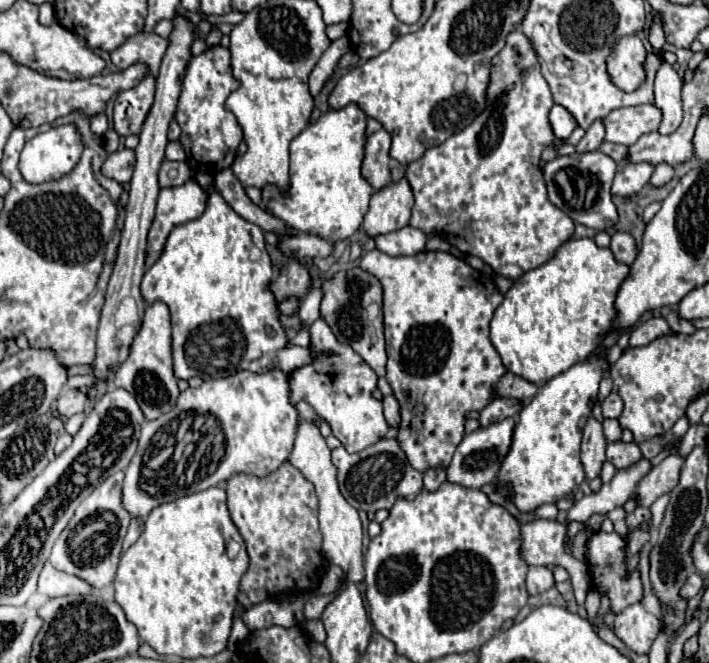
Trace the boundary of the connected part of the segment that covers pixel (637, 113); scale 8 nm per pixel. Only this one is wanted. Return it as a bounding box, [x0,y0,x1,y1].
[604,104,662,144]

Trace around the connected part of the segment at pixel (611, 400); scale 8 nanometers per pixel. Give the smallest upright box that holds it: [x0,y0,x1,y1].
[602,394,622,418]

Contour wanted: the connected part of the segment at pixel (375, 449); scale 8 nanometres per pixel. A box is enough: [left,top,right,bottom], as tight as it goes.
[332,438,422,510]

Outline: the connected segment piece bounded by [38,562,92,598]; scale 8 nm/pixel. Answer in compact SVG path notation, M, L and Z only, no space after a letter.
M46 562L38 578L38 592L46 598L54 598L66 594L92 592L92 588L84 580L78 580L76 576L70 576L66 572L58 572L50 562Z

